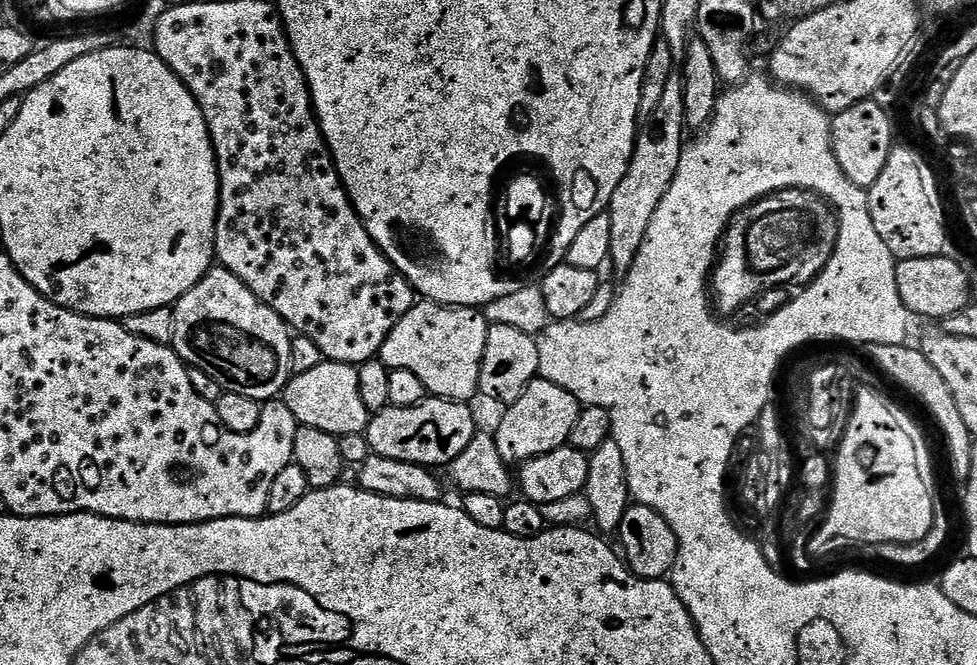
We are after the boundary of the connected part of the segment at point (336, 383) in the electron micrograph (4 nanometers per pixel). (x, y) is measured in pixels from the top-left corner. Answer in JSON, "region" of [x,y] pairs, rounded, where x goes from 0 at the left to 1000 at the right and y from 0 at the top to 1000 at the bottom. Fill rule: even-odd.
{"region":[[[333,544],[313,562],[299,565],[289,591],[291,609],[301,623],[304,639],[334,647],[342,657],[376,651],[379,621],[371,606],[366,586],[366,552],[362,547]]]}

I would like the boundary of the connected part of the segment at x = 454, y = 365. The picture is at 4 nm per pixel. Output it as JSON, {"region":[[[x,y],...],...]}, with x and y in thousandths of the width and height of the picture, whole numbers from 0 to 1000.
{"region":[[[426,454],[407,490],[399,496],[387,540],[398,556],[422,558],[443,597],[479,605],[483,594],[491,589],[491,552],[501,492],[490,462]]]}

